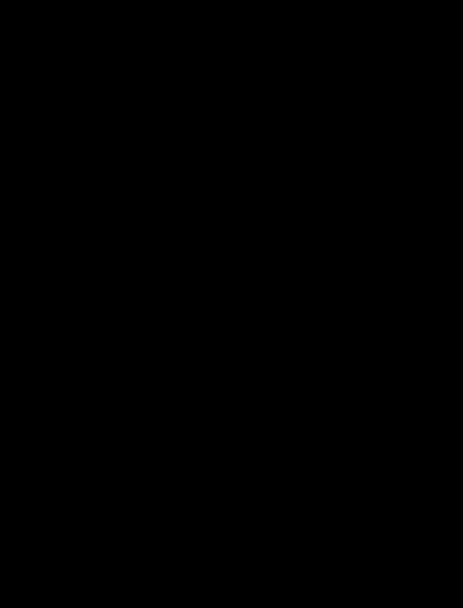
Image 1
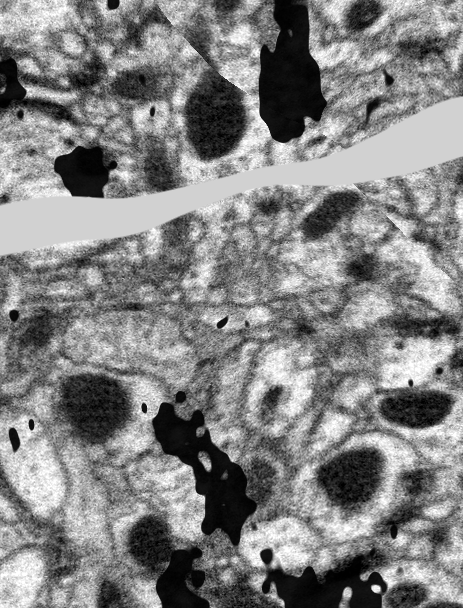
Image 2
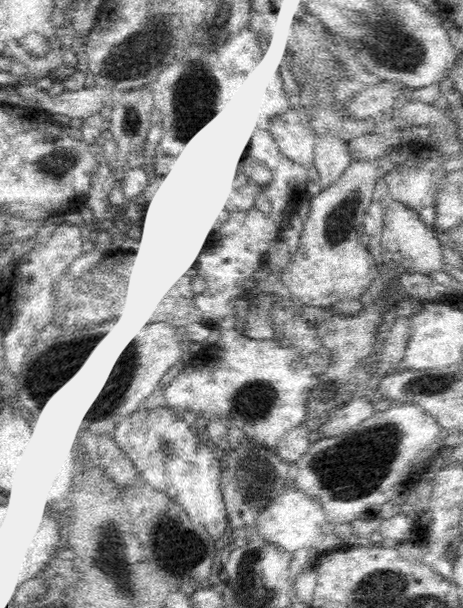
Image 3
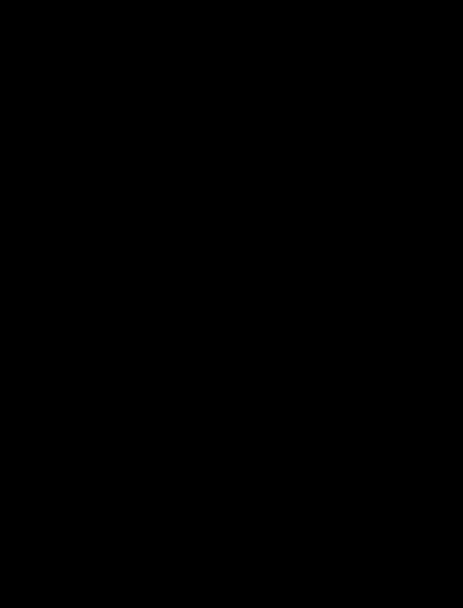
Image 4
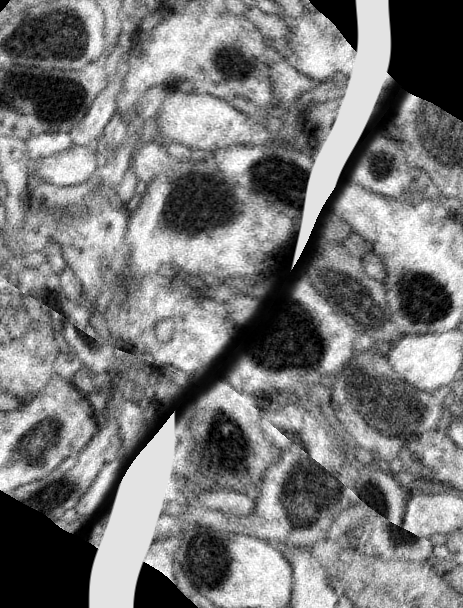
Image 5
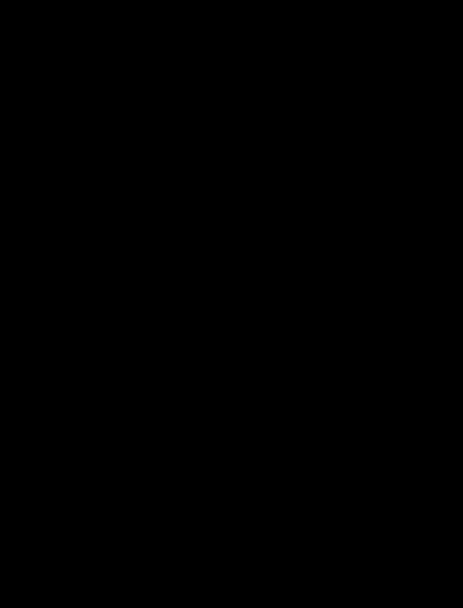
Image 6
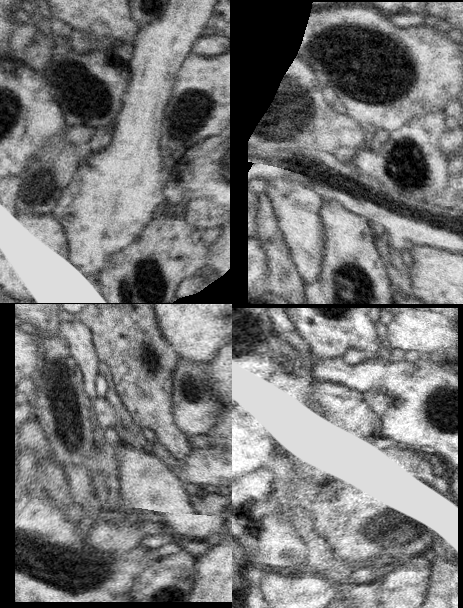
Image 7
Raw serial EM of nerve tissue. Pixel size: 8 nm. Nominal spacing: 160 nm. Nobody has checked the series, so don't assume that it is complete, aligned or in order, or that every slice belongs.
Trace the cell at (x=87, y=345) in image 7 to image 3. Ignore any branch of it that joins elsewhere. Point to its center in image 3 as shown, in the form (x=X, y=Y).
(x=294, y=139)

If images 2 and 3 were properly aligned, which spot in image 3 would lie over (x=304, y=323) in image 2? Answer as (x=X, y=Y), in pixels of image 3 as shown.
(x=319, y=325)

